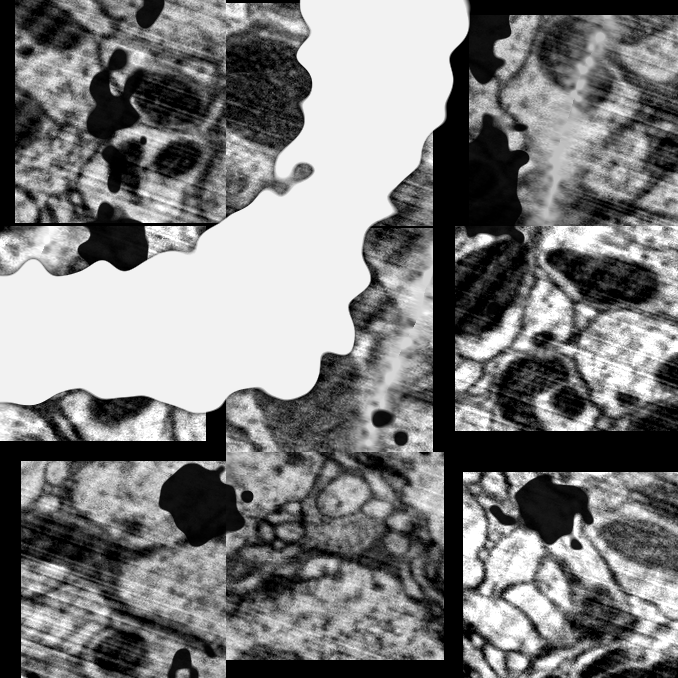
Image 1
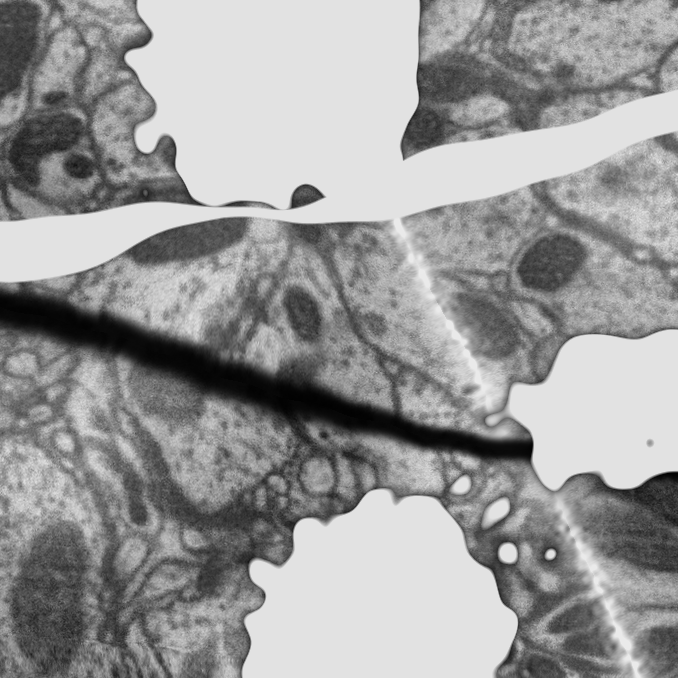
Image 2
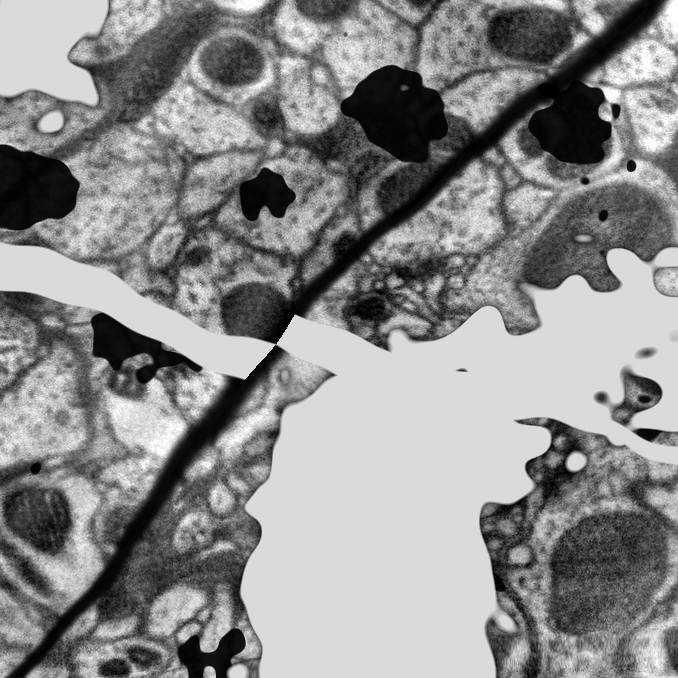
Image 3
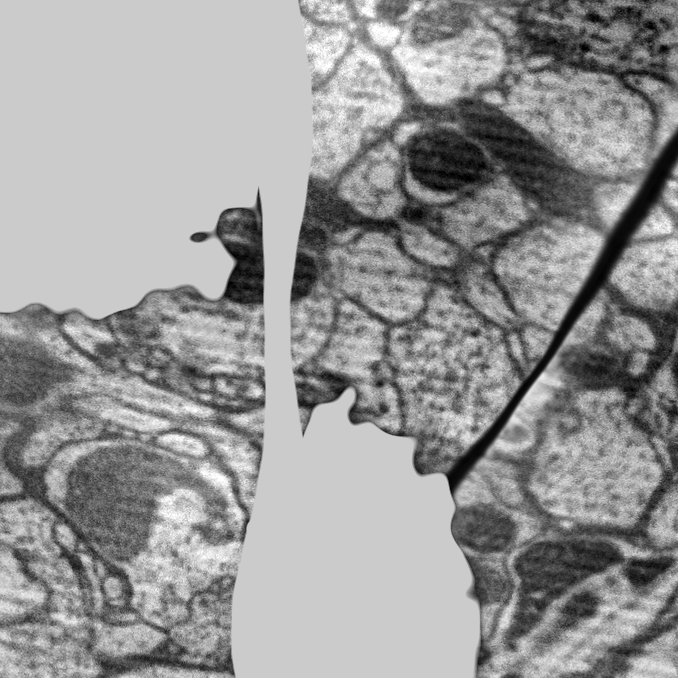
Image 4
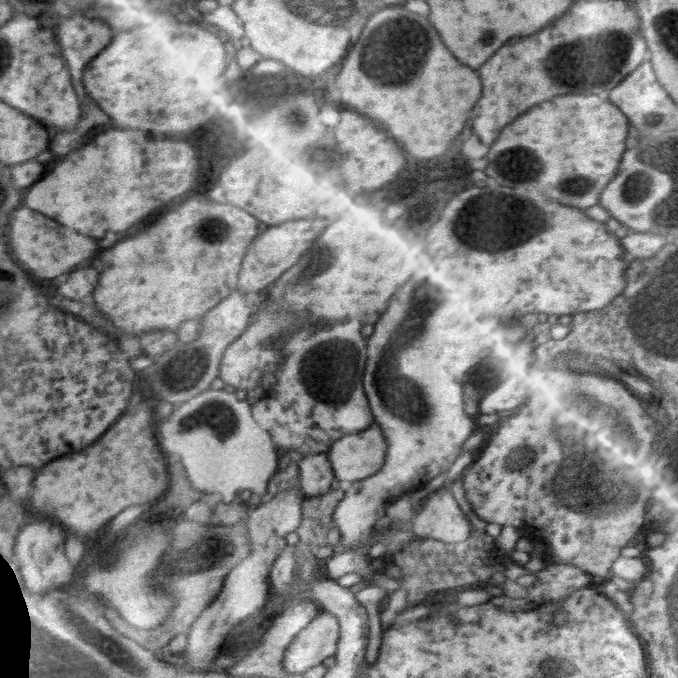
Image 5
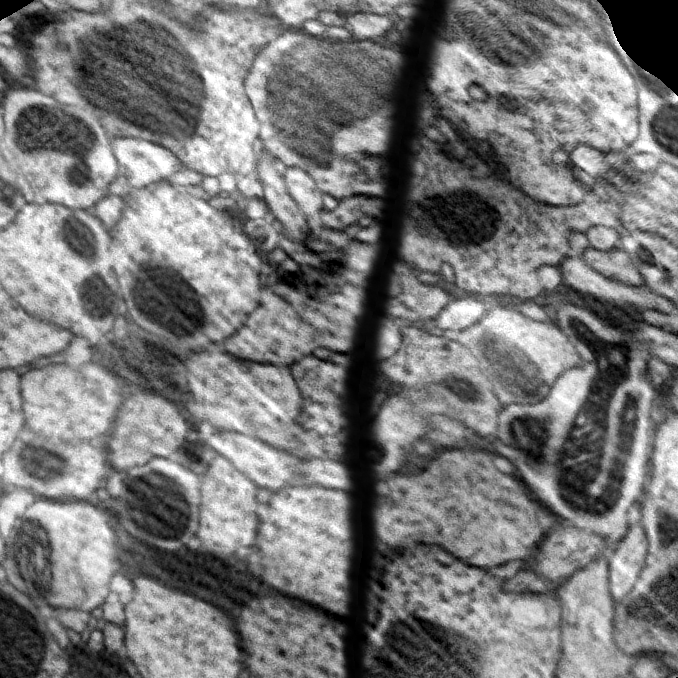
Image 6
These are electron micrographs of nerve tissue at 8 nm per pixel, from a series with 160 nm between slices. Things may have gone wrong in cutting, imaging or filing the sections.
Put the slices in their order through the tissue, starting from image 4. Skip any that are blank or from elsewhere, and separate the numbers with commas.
4, 6, 3, 5, 1, 2

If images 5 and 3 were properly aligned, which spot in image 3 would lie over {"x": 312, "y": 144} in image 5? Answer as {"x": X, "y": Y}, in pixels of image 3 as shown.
{"x": 248, "y": 88}

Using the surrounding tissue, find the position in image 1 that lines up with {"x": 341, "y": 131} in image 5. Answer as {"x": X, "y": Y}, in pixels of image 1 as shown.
{"x": 640, "y": 139}

